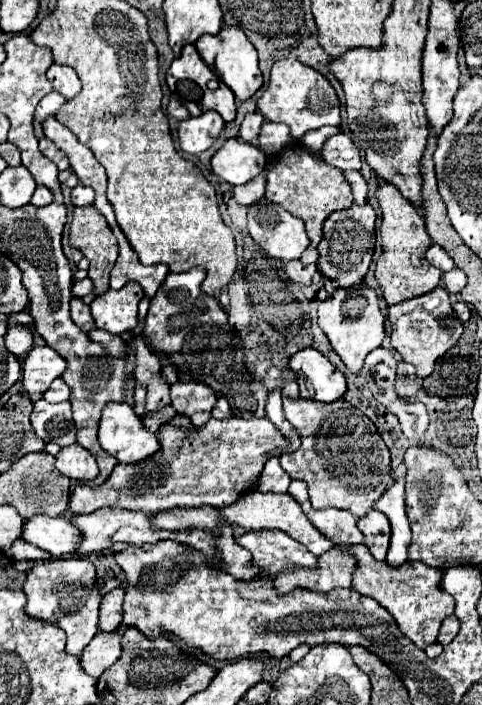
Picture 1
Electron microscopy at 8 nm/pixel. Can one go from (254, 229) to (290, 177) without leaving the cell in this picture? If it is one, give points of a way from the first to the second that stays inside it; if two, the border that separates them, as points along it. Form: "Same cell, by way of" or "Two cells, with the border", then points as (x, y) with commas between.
Two cells, with the border (265, 198), (268, 198), (268, 201), (272, 203), (281, 205), (288, 213), (299, 217), (304, 222), (305, 230), (309, 237), (308, 248)

